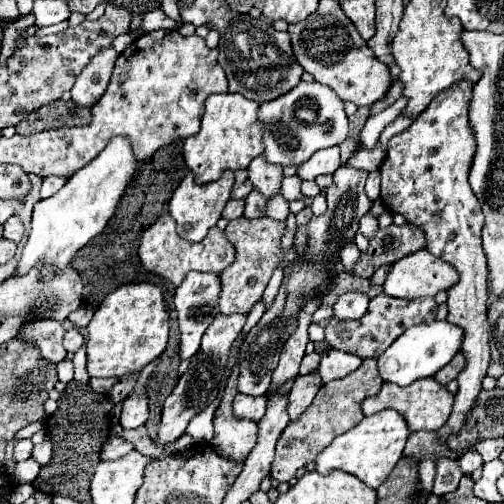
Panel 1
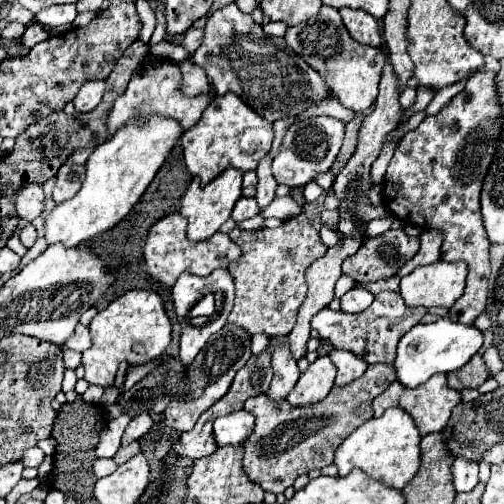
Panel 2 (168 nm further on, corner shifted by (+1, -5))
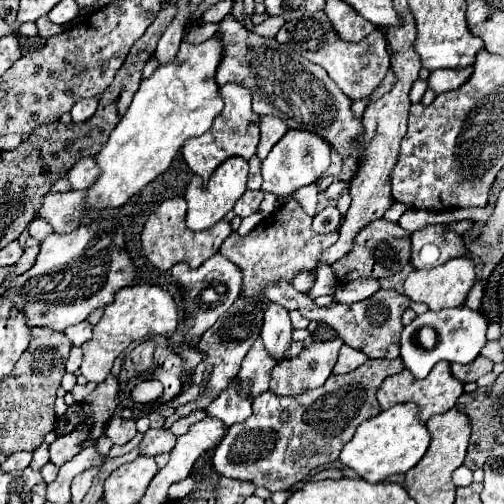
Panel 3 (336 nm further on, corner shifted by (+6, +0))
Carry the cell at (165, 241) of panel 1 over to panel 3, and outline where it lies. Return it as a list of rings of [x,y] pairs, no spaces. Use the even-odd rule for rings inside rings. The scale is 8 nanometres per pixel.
[[[170,198],[164,200],[146,220],[142,230],[142,250],[146,258],[162,272],[170,270],[178,262],[186,262],[190,268],[200,268],[208,258],[218,254],[222,242],[232,232],[230,224],[220,220],[216,226],[204,232],[192,232],[186,228],[184,222],[184,198]]]

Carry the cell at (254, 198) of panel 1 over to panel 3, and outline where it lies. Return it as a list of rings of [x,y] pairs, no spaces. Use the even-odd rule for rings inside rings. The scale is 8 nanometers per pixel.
[[[264,116],[260,118],[260,132],[262,132],[262,138],[260,138],[260,144],[258,144],[258,158],[264,160],[268,156],[268,152],[272,150],[272,146],[278,142],[278,138],[282,138],[282,134],[288,130],[288,126],[276,118],[276,116]]]

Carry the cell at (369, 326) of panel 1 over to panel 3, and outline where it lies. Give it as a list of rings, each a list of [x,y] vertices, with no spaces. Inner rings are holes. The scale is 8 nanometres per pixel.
[[[276,282],[266,290],[272,302],[278,302],[286,310],[300,310],[300,314],[308,320],[316,320],[318,324],[326,324],[336,330],[338,338],[344,344],[364,352],[368,358],[396,358],[400,354],[400,332],[402,332],[402,312],[410,308],[410,298],[398,294],[394,290],[380,288],[372,298],[366,298],[358,304],[332,304],[332,306],[316,306],[312,298],[296,292],[288,282]]]

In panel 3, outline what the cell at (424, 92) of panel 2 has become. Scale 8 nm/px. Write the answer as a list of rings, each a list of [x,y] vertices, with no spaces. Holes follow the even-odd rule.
[[[472,66],[466,68],[466,70],[436,70],[436,72],[430,72],[430,78],[428,78],[428,88],[434,92],[434,94],[440,94],[440,92],[448,92],[448,90],[456,90],[458,86],[462,86],[472,74]]]

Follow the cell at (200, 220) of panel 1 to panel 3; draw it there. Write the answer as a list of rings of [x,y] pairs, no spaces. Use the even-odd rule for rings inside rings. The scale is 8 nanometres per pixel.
[[[228,158],[226,162],[222,162],[214,174],[210,176],[208,184],[202,186],[202,178],[200,176],[192,176],[188,188],[186,188],[186,204],[188,204],[188,212],[186,212],[186,224],[192,232],[202,232],[212,228],[216,222],[220,222],[224,218],[226,212],[232,210],[234,202],[246,192],[246,176],[248,176],[248,162],[244,158]]]

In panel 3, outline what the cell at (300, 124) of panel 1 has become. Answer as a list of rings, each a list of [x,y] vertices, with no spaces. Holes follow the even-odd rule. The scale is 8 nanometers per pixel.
[[[290,128],[270,150],[268,158],[262,162],[262,192],[272,192],[276,196],[286,196],[302,186],[316,182],[326,168],[330,166],[330,150],[332,146],[324,142],[322,136],[308,130]]]

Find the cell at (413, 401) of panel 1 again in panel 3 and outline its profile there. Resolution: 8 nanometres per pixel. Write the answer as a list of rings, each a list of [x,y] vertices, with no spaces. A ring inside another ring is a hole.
[[[438,362],[432,372],[428,374],[428,378],[424,380],[416,380],[412,378],[412,374],[408,374],[408,370],[402,370],[394,376],[388,376],[382,386],[378,388],[376,392],[376,398],[378,398],[378,404],[382,410],[394,406],[394,404],[400,404],[400,402],[414,402],[418,404],[420,408],[420,418],[426,422],[430,416],[434,414],[442,414],[442,412],[448,412],[450,408],[454,408],[456,404],[456,398],[462,394],[462,382],[458,382],[452,374],[450,374],[450,364],[448,362]]]

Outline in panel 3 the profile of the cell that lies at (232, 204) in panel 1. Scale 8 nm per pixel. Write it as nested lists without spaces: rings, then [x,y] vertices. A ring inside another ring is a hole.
[[[246,190],[240,198],[238,198],[238,202],[234,204],[234,212],[240,216],[240,218],[246,218],[246,216],[250,216],[250,214],[254,214],[256,210],[258,210],[258,206],[260,206],[260,202],[262,202],[262,196],[264,196],[264,192],[252,192],[252,190]]]

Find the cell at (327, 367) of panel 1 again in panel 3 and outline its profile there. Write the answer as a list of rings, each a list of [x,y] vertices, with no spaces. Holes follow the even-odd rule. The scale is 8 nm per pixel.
[[[342,346],[340,354],[338,354],[338,362],[334,366],[334,374],[348,374],[352,370],[356,370],[358,366],[362,366],[368,360],[366,354],[362,354],[360,350],[354,350],[350,346]]]

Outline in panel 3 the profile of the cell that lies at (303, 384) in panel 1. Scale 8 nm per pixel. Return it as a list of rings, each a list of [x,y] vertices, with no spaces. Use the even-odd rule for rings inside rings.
[[[340,338],[312,342],[300,352],[300,356],[276,364],[272,370],[270,392],[278,396],[296,396],[306,390],[320,388],[332,374],[340,346]]]

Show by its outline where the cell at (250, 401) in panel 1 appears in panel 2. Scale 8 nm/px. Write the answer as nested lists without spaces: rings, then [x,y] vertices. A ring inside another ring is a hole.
[[[379,363],[369,365],[367,371],[349,385],[335,385],[325,399],[307,407],[293,407],[289,405],[289,401],[273,403],[267,393],[249,397],[245,401],[245,409],[255,415],[253,435],[243,447],[243,469],[249,481],[261,485],[263,491],[279,495],[287,487],[291,487],[299,475],[331,465],[337,447],[343,443],[343,439],[349,437],[349,433],[353,433],[359,425],[373,417],[373,399],[383,393],[395,379],[397,373],[393,373],[393,365]],[[283,423],[285,435],[269,435]]]

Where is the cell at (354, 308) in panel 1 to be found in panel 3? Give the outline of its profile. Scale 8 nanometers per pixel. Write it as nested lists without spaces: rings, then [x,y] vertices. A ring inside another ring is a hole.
[[[360,278],[360,280],[354,280],[354,282],[338,286],[336,292],[334,292],[334,298],[340,304],[354,304],[354,302],[370,298],[378,288],[380,288],[378,280],[374,280],[374,278]]]

